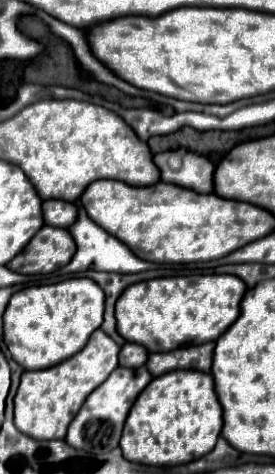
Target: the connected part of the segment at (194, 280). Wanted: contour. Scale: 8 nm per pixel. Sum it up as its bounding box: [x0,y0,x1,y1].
[116,275,246,353]

